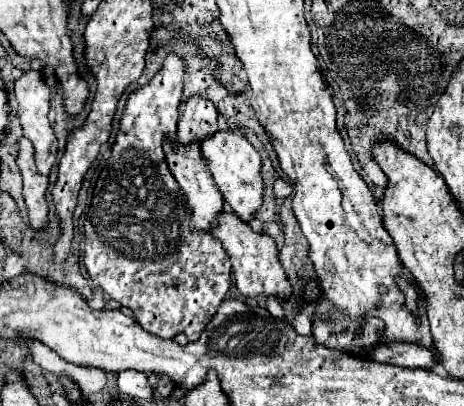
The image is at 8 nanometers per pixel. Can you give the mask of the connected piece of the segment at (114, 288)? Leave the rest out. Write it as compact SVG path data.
M168 56L162 70L150 80L150 84L130 94L120 120L120 132L112 146L112 156L108 158L94 186L92 204L84 224L84 264L88 276L112 300L130 308L136 322L144 330L160 338L174 338L182 332L188 336L190 342L194 342L200 338L206 324L214 318L220 302L232 286L232 278L228 254L220 246L220 242L212 234L190 230L190 208L164 158L164 140L176 142L174 136L180 112L178 108L182 96L182 80L184 62L178 56Z

